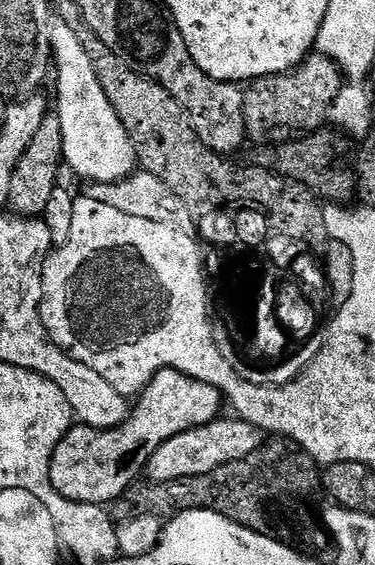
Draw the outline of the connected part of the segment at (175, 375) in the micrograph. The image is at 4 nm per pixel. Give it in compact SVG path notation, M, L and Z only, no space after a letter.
M175 369L160 371L148 382L146 388L137 394L123 425L117 425L114 429L93 429L78 423L66 432L50 460L52 487L69 501L85 505L109 506L125 489L130 488L141 478L138 476L143 476L146 464L152 459L154 452L164 443L168 443L168 439L219 420L221 413L218 412L221 409L224 409L224 398L216 387L200 379L192 379Z

